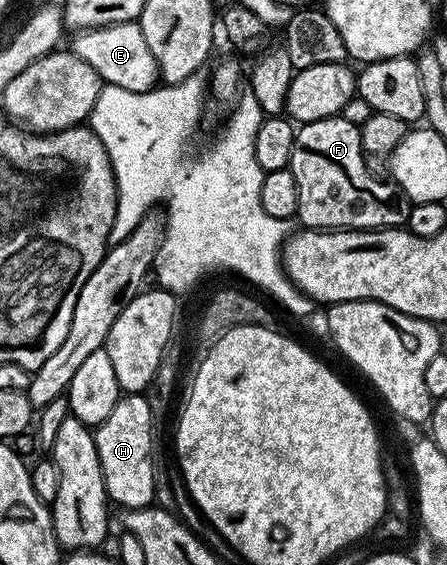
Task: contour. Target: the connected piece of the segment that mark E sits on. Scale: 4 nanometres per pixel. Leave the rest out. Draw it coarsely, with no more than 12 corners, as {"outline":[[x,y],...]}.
{"outline":[[138,23],[78,33],[70,51],[104,84],[147,92],[159,63]]}

